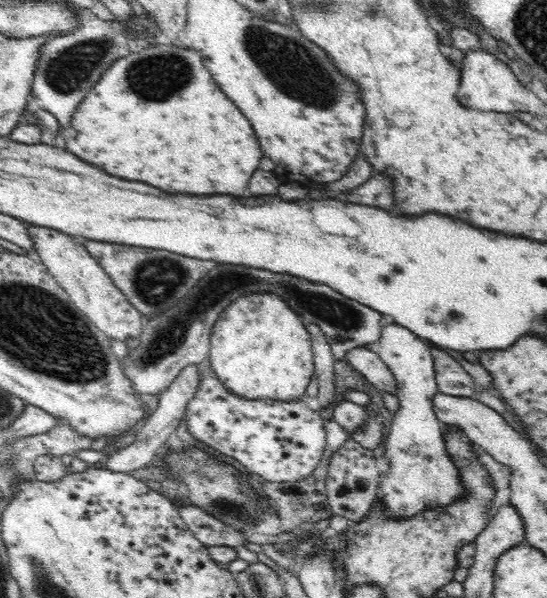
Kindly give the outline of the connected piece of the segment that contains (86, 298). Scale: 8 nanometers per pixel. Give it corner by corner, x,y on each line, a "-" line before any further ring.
25,223
28,235
35,245
34,257
42,265
46,266
48,272
55,278
55,280
66,290
68,296
73,301
73,305
90,319
91,323
95,325
100,331
103,331
112,340
126,341
127,339
139,337
143,332
143,325
146,323
148,317
143,316
138,309
134,307
123,295
122,290
116,287
116,284
110,280
110,277
103,272
98,261
94,259
82,244
78,244
72,236
61,231
35,226

